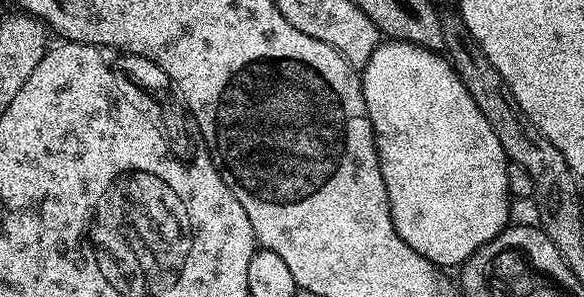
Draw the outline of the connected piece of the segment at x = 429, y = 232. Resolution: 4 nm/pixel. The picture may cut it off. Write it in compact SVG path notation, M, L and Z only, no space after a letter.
M382 41L379 42L366 66L361 68L360 78L366 108L374 126L374 137L378 145L378 160L384 183L388 189L388 201L390 202L390 212L393 215L394 228L400 233L400 237L404 237L404 241L408 245L412 245L412 249L416 249L416 253L420 253L420 257L432 261L435 267L439 269L461 268L462 264L471 259L481 247L488 245L500 232L505 231L511 222L510 203L512 204L512 196L506 172L508 160L500 145L500 137L496 137L492 125L488 125L488 117L484 117L484 113L480 113L480 109L476 109L476 101L472 101L468 89L464 89L457 71L454 70L453 63L439 52L429 51L427 47L417 47L411 43Z

